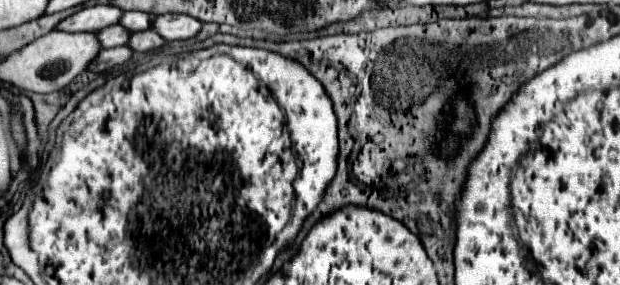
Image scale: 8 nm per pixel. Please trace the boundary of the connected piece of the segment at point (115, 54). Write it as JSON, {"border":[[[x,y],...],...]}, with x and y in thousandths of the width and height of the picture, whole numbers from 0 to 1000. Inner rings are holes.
{"border":[[[181,165],[181,172],[165,172],[165,186],[158,186],[158,200],[152,200],[152,214],[142,228],[145,249],[171,249],[184,228],[194,228],[194,221],[203,221],[213,193],[213,172],[203,172],[200,165]]]}

